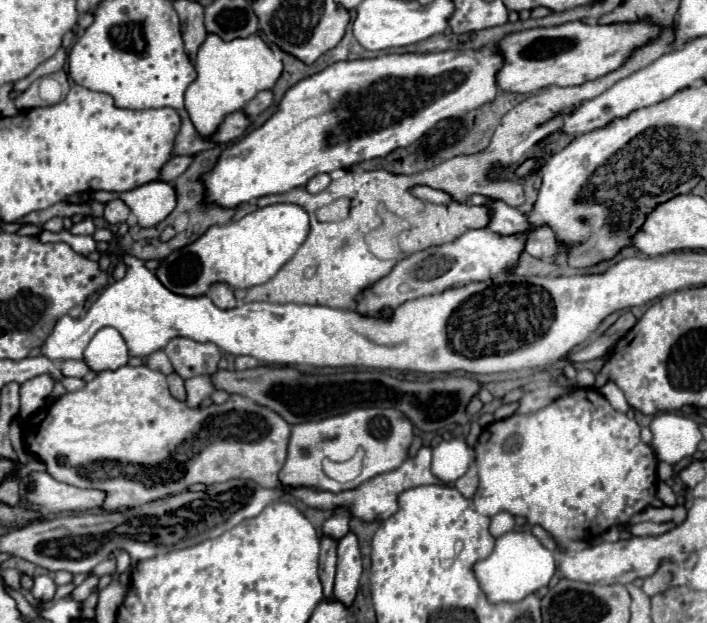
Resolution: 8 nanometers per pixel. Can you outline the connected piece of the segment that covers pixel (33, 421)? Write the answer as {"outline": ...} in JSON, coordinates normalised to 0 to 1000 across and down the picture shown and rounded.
{"outline":[[[173,587],[161,597],[141,597],[136,600],[133,610],[122,613],[116,626],[107,626],[107,629],[93,629],[88,639],[76,642],[71,652],[59,655],[57,661],[45,665],[34,684],[31,684],[31,697],[34,697],[34,713],[40,713],[40,726],[48,729],[62,748],[65,748],[65,758],[79,767],[79,770],[88,770],[99,780],[107,780],[107,783],[133,783],[133,787],[144,787],[150,793],[147,799],[147,809],[141,812],[141,819],[153,819],[153,822],[161,822],[161,819],[170,819],[170,815],[190,815],[190,812],[198,812],[198,809],[207,809],[207,806],[215,806],[215,803],[226,803],[232,796],[243,796],[243,793],[252,793],[257,787],[263,787],[269,777],[306,777],[306,774],[322,774],[328,767],[351,767],[351,770],[359,770],[365,774],[368,780],[373,783],[390,783],[396,780],[393,774],[393,751],[399,751],[402,738],[405,738],[405,709],[393,709],[393,706],[407,706],[410,703],[410,681],[399,671],[399,668],[390,668],[390,661],[385,661],[382,655],[373,655],[345,636],[334,636],[328,632],[317,648],[297,648],[291,655],[266,655],[263,645],[257,642],[249,642],[240,626],[238,626],[238,616],[235,616],[235,604],[229,597],[221,597],[221,594],[212,594],[207,587]]]}

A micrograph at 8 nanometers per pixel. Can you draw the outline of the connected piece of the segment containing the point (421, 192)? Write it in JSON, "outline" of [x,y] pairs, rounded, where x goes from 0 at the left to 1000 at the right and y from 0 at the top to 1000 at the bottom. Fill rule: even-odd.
{"outline":[[[588,299],[583,302],[583,311],[588,318],[597,318],[603,324],[614,324],[614,327],[634,327],[636,324],[636,315],[631,308],[622,308],[622,305],[611,305],[605,299]]]}

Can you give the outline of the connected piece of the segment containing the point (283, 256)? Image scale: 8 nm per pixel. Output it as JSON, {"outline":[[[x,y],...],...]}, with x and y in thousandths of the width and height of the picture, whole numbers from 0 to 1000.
{"outline":[[[419,327],[373,331],[342,353],[297,363],[277,388],[243,404],[221,430],[223,449],[252,475],[291,475],[297,459],[317,453],[328,465],[379,453],[436,379],[436,343]]]}

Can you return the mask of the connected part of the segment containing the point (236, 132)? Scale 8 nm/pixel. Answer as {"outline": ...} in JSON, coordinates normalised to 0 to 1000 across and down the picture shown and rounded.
{"outline":[[[337,177],[337,180],[328,180],[317,189],[317,196],[311,199],[311,205],[306,209],[306,215],[297,222],[303,228],[311,228],[311,231],[320,231],[320,228],[328,228],[334,222],[339,222],[345,215],[345,209],[354,202],[354,189]]]}

